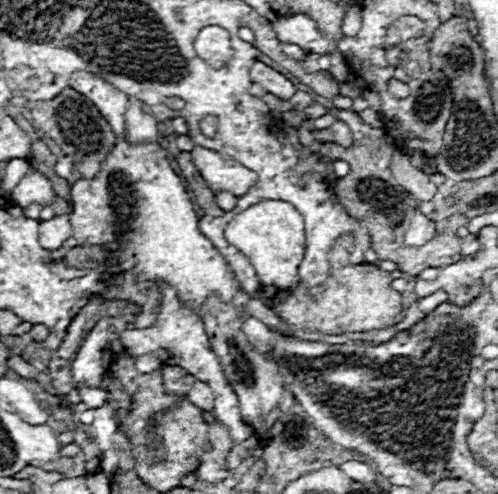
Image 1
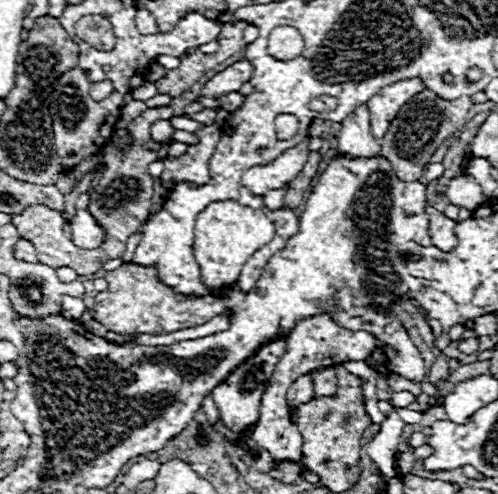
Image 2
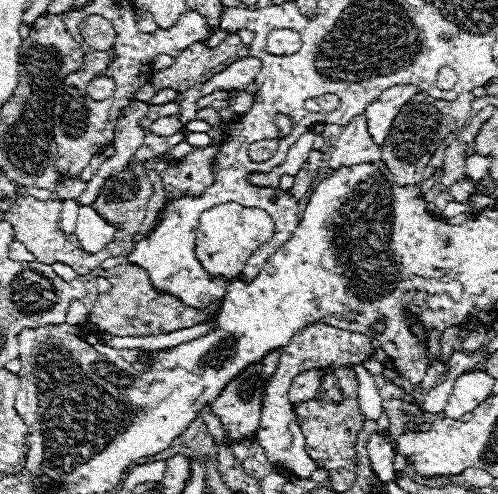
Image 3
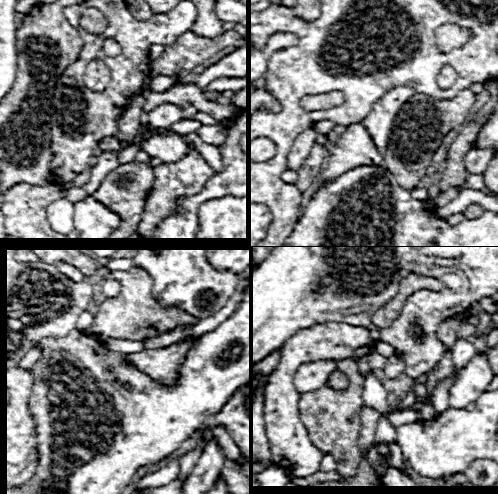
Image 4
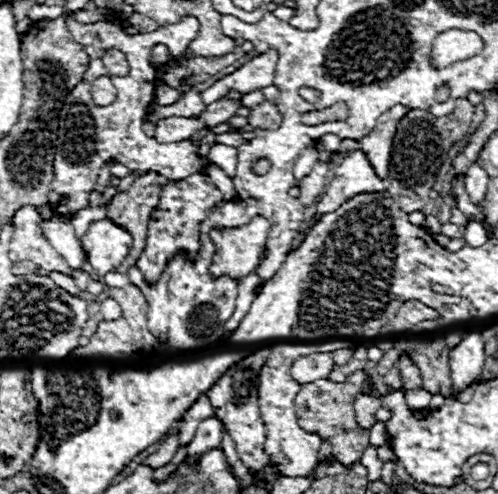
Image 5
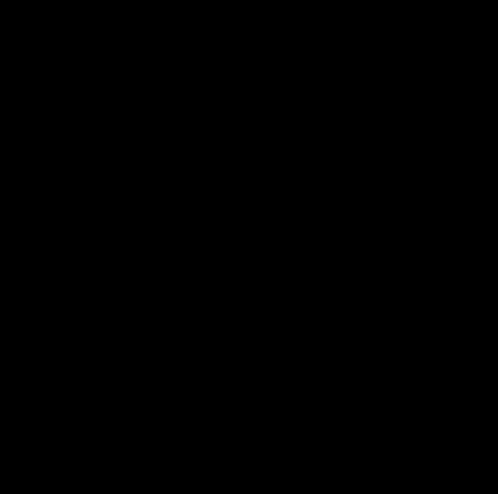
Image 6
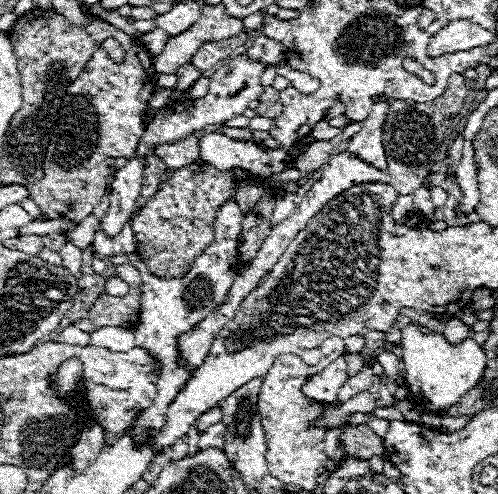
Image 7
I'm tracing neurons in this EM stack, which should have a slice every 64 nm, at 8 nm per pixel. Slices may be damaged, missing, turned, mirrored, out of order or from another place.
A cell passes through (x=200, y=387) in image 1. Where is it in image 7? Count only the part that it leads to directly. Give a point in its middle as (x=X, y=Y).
(x=324, y=388)

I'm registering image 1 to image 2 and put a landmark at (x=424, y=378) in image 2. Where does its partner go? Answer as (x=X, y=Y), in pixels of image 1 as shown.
(x=73, y=378)

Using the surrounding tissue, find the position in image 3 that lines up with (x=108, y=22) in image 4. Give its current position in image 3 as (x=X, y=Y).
(x=112, y=31)

